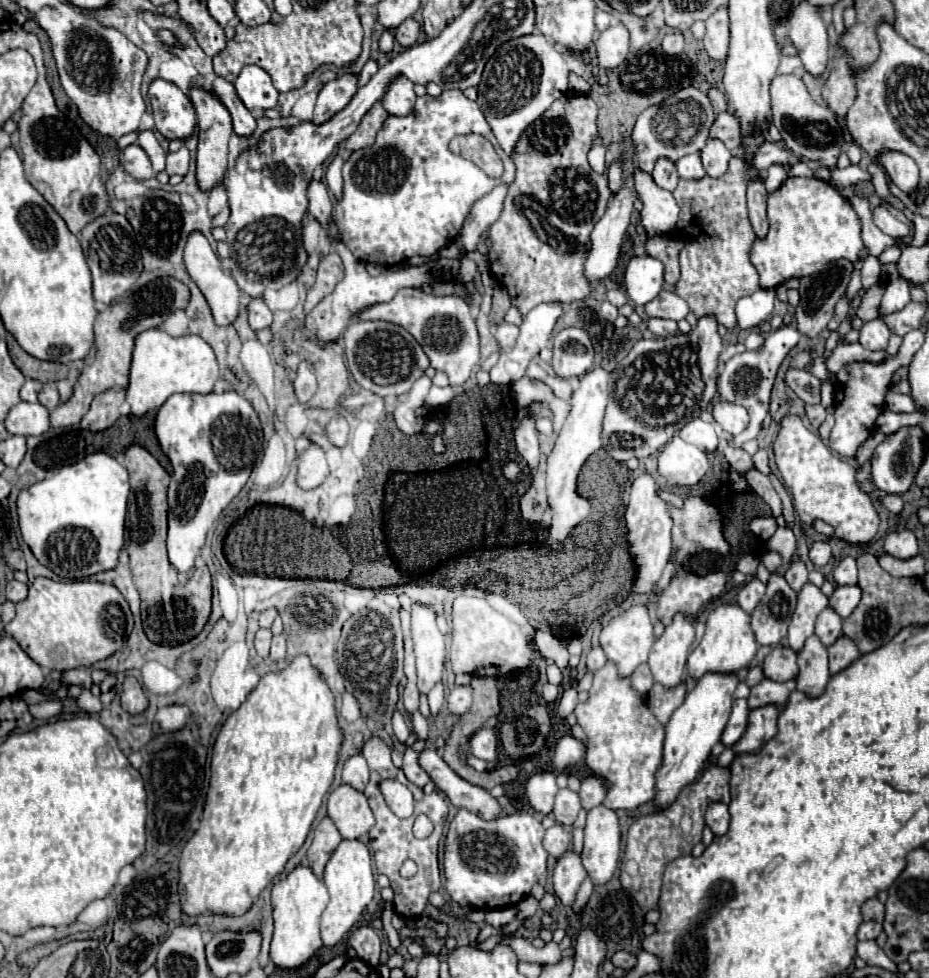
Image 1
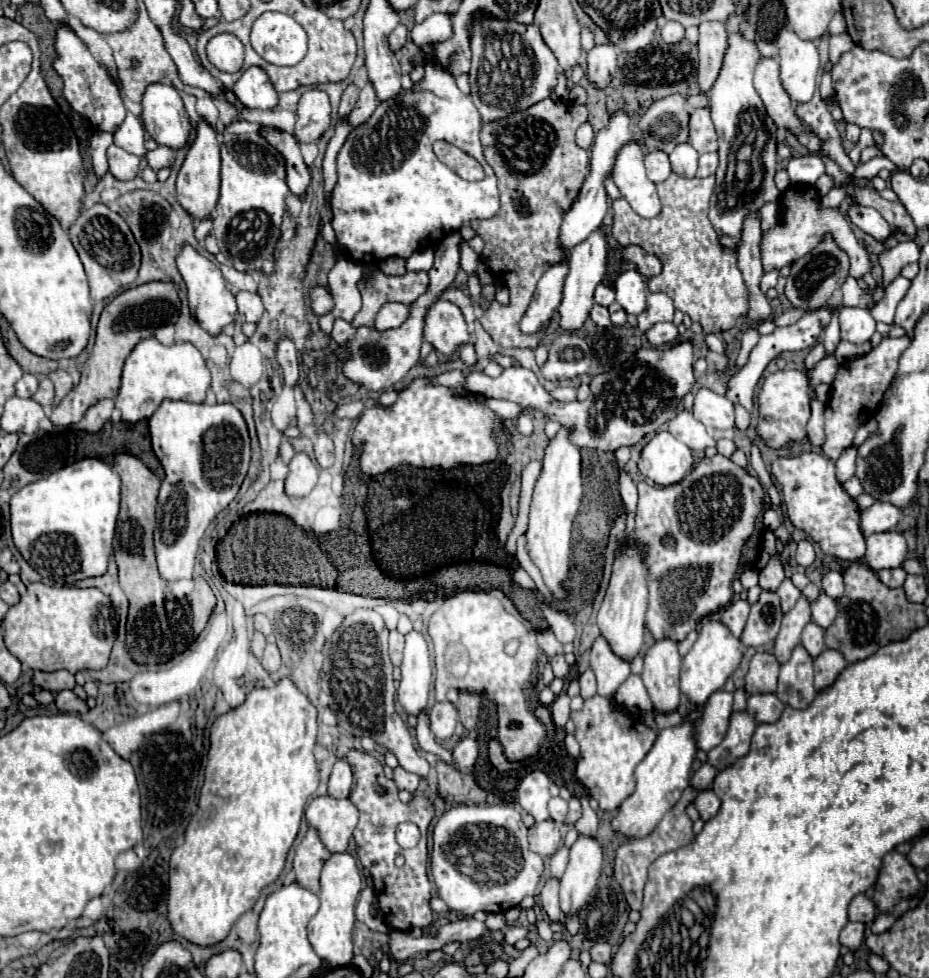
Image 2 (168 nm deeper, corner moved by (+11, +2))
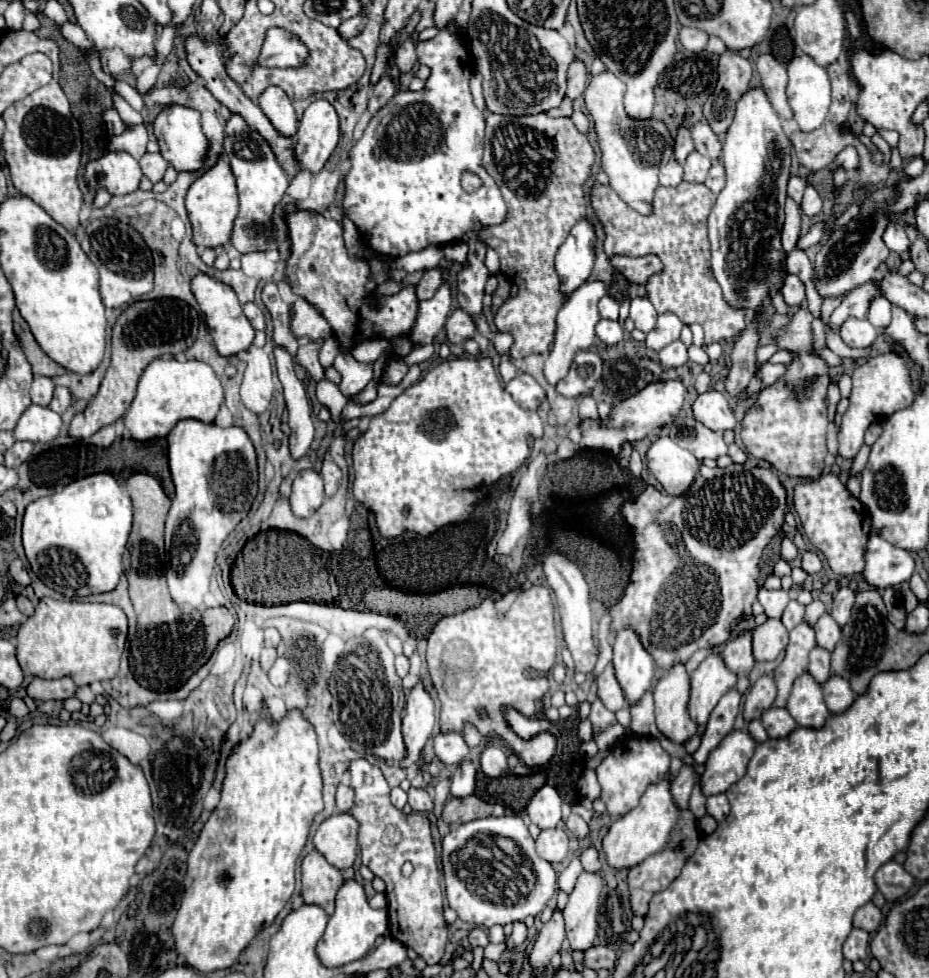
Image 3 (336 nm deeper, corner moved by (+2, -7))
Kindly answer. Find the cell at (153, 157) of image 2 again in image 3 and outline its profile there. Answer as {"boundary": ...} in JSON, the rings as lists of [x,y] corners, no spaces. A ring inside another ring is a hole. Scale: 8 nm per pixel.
{"boundary":[[[145,153],[141,159],[139,159],[139,165],[141,165],[141,171],[145,177],[151,179],[151,183],[157,183],[163,179],[163,173],[167,169],[167,161],[161,157],[161,153]]]}

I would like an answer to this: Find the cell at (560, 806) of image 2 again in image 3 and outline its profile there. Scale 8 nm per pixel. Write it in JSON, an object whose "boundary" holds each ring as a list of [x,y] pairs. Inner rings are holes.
{"boundary":[[[571,815],[569,821],[565,823],[565,827],[567,827],[567,829],[571,831],[571,835],[577,837],[577,839],[585,839],[585,837],[589,835],[589,825],[587,825],[587,821],[583,821],[579,815]]]}

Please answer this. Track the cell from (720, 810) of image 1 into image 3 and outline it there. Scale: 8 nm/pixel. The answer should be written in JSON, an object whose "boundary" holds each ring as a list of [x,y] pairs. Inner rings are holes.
{"boundary":[[[721,793],[721,795],[711,795],[707,799],[707,813],[711,817],[715,817],[717,821],[723,821],[727,815],[729,815],[729,803],[727,803],[727,797]]]}

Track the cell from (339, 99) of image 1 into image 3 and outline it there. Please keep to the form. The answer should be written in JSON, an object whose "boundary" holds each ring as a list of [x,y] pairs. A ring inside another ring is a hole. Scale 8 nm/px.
{"boundary":[[[325,99],[313,101],[299,123],[295,159],[309,173],[319,173],[339,141],[339,119],[333,105]]]}

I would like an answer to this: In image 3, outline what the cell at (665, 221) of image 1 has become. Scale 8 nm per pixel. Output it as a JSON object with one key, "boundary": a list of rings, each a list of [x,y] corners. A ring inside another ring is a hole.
{"boundary":[[[603,71],[591,77],[585,89],[585,107],[593,119],[593,131],[597,133],[597,143],[601,149],[601,169],[609,177],[613,191],[635,211],[649,215],[653,193],[659,183],[659,165],[663,155],[673,157],[673,135],[669,127],[659,119],[633,119],[623,107],[625,83],[613,73]]]}

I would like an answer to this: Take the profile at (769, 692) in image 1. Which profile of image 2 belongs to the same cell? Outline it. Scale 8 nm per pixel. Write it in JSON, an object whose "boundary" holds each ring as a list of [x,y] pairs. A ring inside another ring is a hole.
{"boundary":[[[752,694],[748,698],[748,714],[762,722],[776,722],[784,710],[784,704],[776,698],[776,694]]]}

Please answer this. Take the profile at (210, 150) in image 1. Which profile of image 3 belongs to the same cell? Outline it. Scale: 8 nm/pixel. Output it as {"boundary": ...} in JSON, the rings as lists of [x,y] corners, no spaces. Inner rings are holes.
{"boundary":[[[219,157],[217,165],[211,167],[205,175],[201,175],[187,193],[185,199],[187,205],[187,213],[193,225],[193,243],[195,245],[203,245],[203,247],[223,247],[229,243],[231,239],[231,231],[233,231],[233,221],[237,217],[237,207],[239,207],[239,199],[237,199],[237,187],[235,187],[235,177],[233,171],[227,163],[225,157]]]}

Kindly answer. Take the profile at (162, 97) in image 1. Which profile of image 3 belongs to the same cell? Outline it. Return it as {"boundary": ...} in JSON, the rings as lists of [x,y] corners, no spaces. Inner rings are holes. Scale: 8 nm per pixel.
{"boundary":[[[171,105],[157,115],[153,127],[157,143],[161,147],[161,155],[175,171],[197,171],[203,167],[203,159],[209,151],[209,139],[201,131],[199,111],[183,105]]]}

